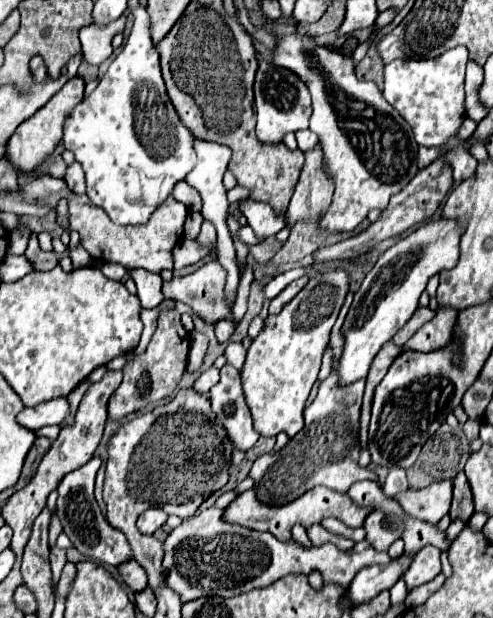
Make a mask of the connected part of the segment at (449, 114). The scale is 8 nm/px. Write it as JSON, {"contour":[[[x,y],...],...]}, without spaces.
{"contour":[[[456,46],[430,60],[394,60],[384,68],[384,98],[412,126],[418,146],[442,148],[440,158],[452,168],[452,178],[460,184],[474,176],[476,160],[462,148],[458,130],[464,122],[464,70],[468,50]]]}

